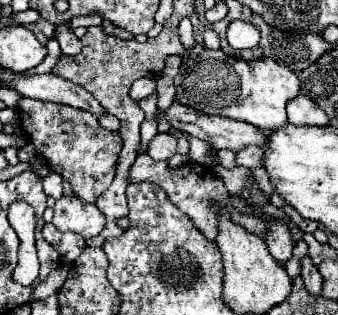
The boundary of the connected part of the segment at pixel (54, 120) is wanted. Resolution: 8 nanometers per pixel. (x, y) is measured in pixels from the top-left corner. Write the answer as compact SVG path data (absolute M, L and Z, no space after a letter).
M21 97L17 115L23 131L29 135L37 153L49 163L49 169L71 183L73 193L87 203L95 203L115 177L115 165L121 153L121 137L117 131L107 131L97 123L97 117L71 109L69 105L55 105L51 101L35 101Z

